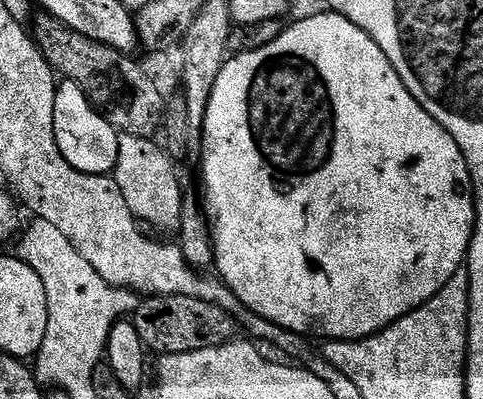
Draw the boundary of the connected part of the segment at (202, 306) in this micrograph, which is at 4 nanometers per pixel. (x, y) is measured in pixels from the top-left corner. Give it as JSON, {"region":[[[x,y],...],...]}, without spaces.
{"region":[[[184,294],[144,297],[133,311],[133,321],[144,347],[152,355],[159,354],[158,356],[184,354],[223,346],[236,337],[235,330],[237,331],[235,318],[229,316],[225,308],[217,308],[215,302],[190,298]]]}

